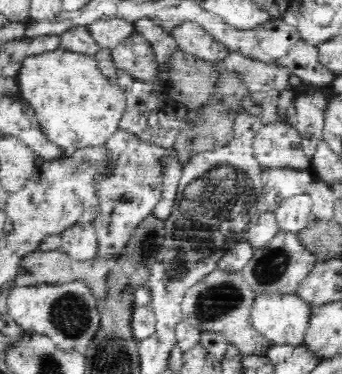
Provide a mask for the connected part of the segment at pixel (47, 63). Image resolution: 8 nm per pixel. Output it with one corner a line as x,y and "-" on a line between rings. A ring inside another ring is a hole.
58,48
54,52
44,53
38,56
26,56
16,79
19,88
19,96
34,109
42,133
48,138
48,141
51,141
54,145
58,146
66,155
72,155
78,151
83,151
83,149
86,148
102,148
106,145
107,141
120,130
119,125
122,123
122,119
124,119
128,107
126,94
124,93
124,90
120,89
120,87
112,80
107,79
100,72
100,69
97,67
95,56
82,56
74,53
61,52

